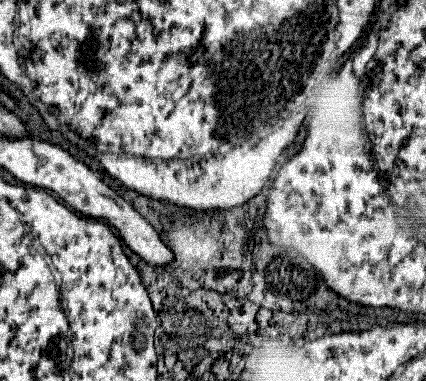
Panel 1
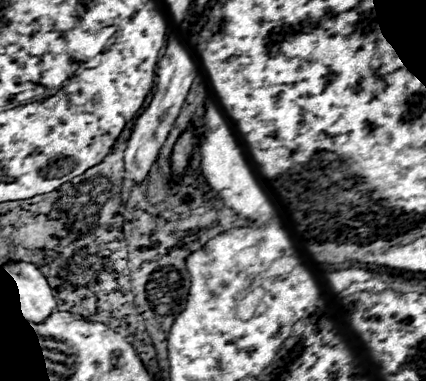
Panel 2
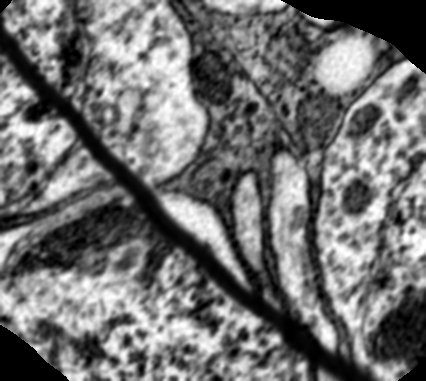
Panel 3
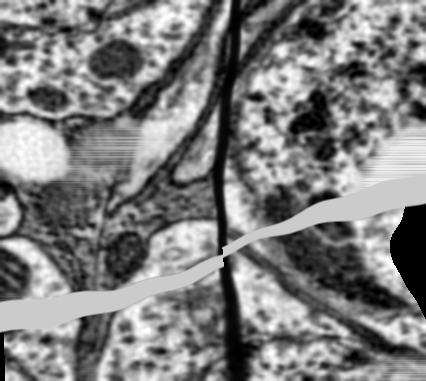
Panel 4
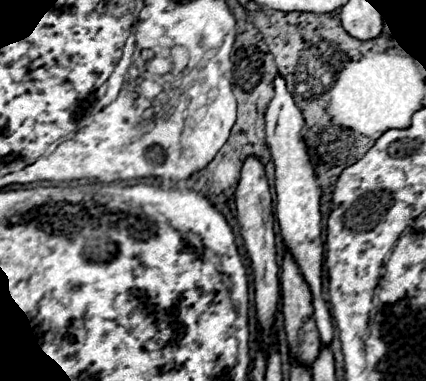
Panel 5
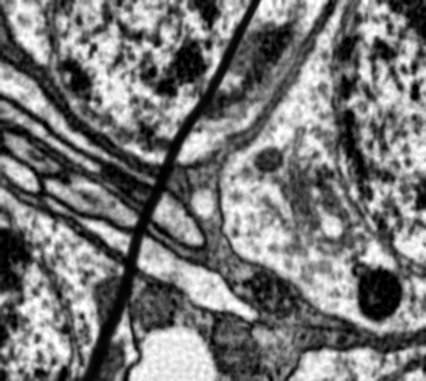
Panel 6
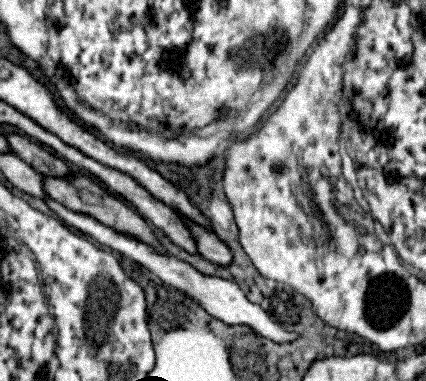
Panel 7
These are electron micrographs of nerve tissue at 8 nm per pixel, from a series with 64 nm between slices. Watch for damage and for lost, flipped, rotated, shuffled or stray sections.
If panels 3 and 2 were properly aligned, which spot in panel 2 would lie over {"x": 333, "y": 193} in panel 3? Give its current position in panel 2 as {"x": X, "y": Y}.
{"x": 110, "y": 121}

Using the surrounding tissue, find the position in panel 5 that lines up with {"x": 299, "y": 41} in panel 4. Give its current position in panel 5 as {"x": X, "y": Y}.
{"x": 227, "y": 365}

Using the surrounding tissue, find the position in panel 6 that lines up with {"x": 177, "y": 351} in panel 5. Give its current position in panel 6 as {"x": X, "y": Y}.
{"x": 134, "y": 62}

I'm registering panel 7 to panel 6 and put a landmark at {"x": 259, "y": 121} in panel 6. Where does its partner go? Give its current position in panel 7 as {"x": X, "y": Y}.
{"x": 266, "y": 126}

